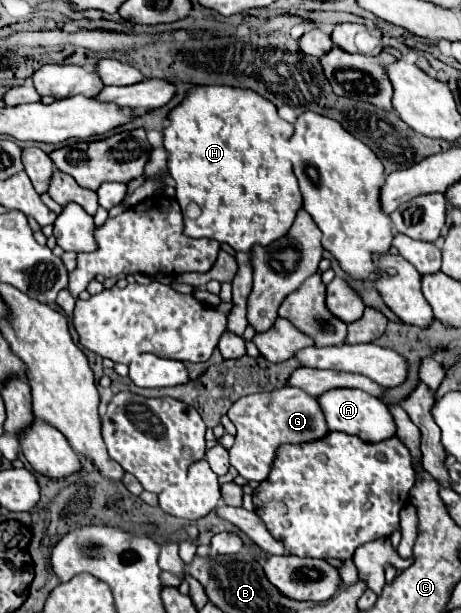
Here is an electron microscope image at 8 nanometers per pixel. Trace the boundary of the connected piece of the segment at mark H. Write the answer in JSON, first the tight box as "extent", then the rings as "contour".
{"extent":[164,86,302,252],"contour":[[[192,86],[192,88],[188,88],[184,100],[174,110],[170,110],[168,122],[170,124],[164,128],[164,150],[168,152],[168,172],[176,182],[176,200],[178,200],[182,210],[186,210],[186,206],[190,202],[196,202],[202,208],[202,214],[196,220],[190,220],[190,218],[184,216],[184,226],[186,226],[184,234],[186,236],[190,236],[190,238],[212,238],[212,240],[230,244],[238,252],[250,252],[250,248],[254,244],[270,244],[272,240],[286,234],[286,230],[292,226],[292,222],[296,218],[298,208],[302,208],[302,194],[298,190],[298,178],[292,172],[292,164],[282,164],[276,158],[274,150],[272,150],[272,136],[278,136],[278,134],[280,136],[290,136],[292,134],[292,124],[278,116],[276,106],[268,98],[262,98],[254,90],[234,88],[234,86]]]}

